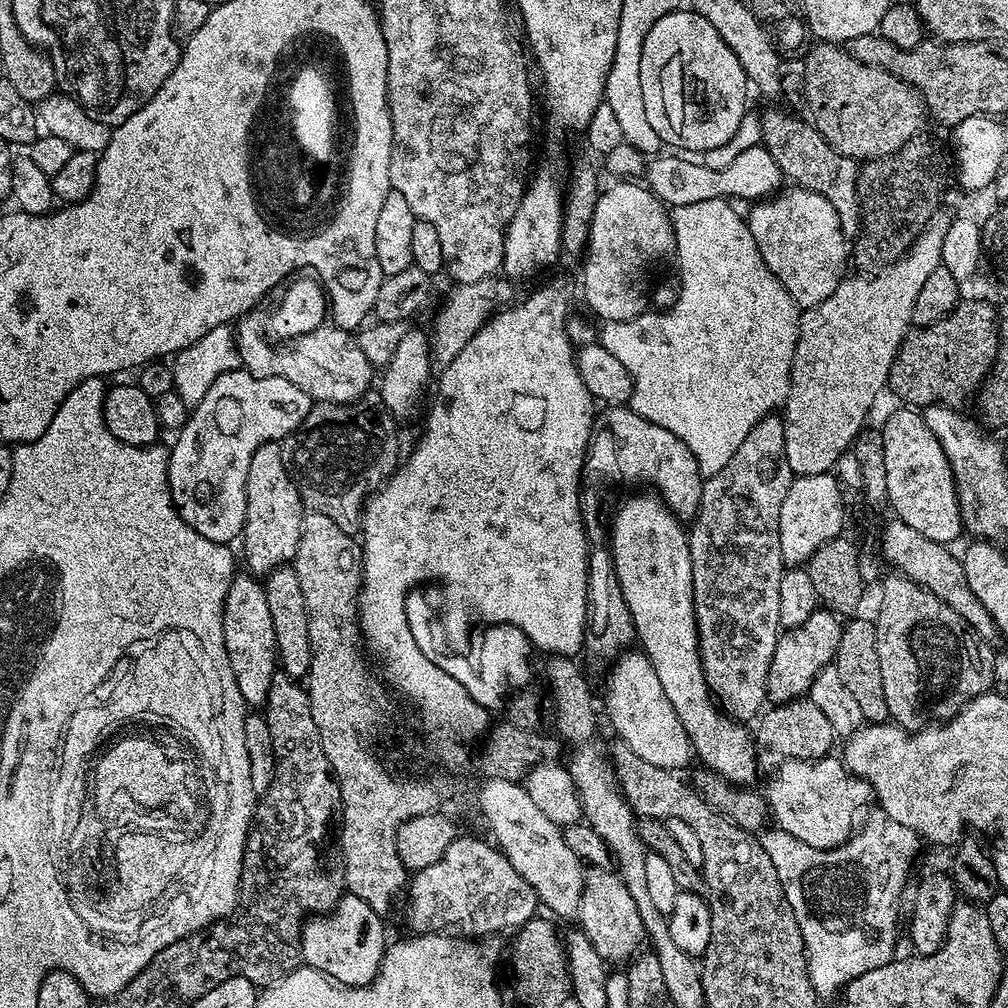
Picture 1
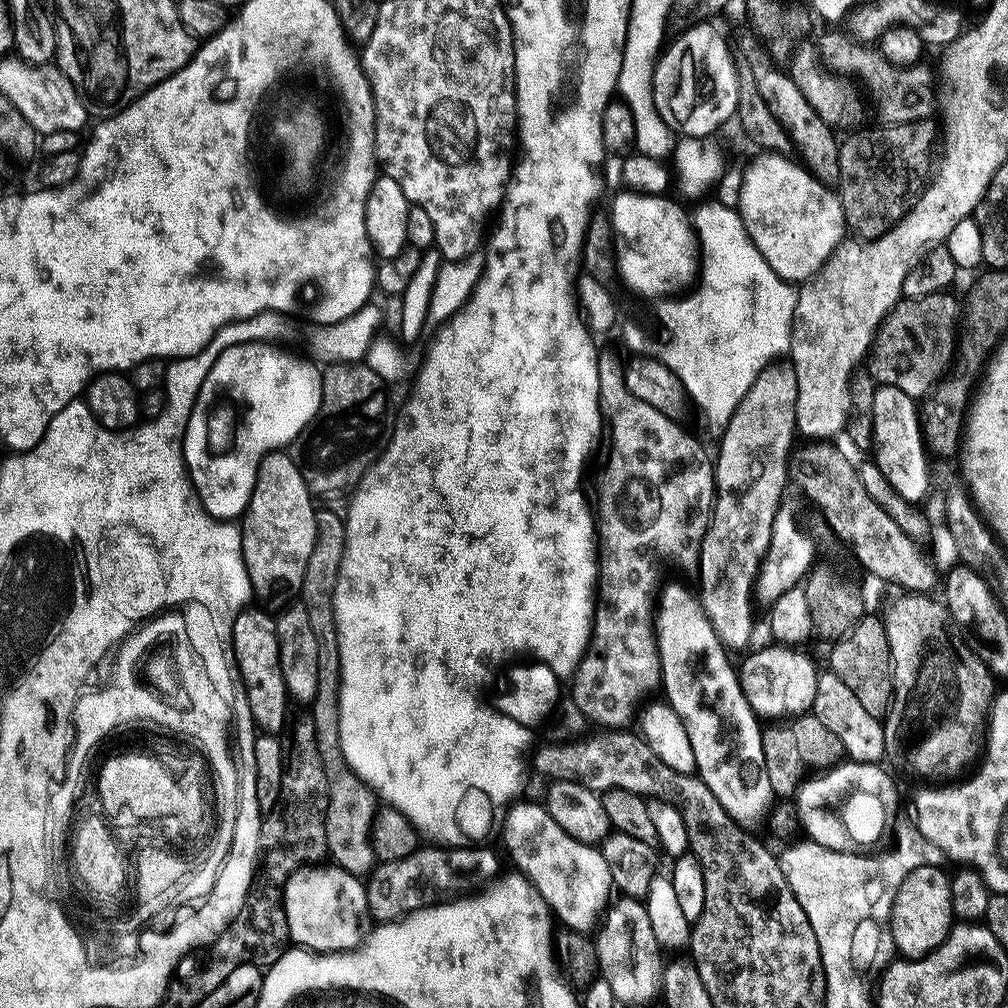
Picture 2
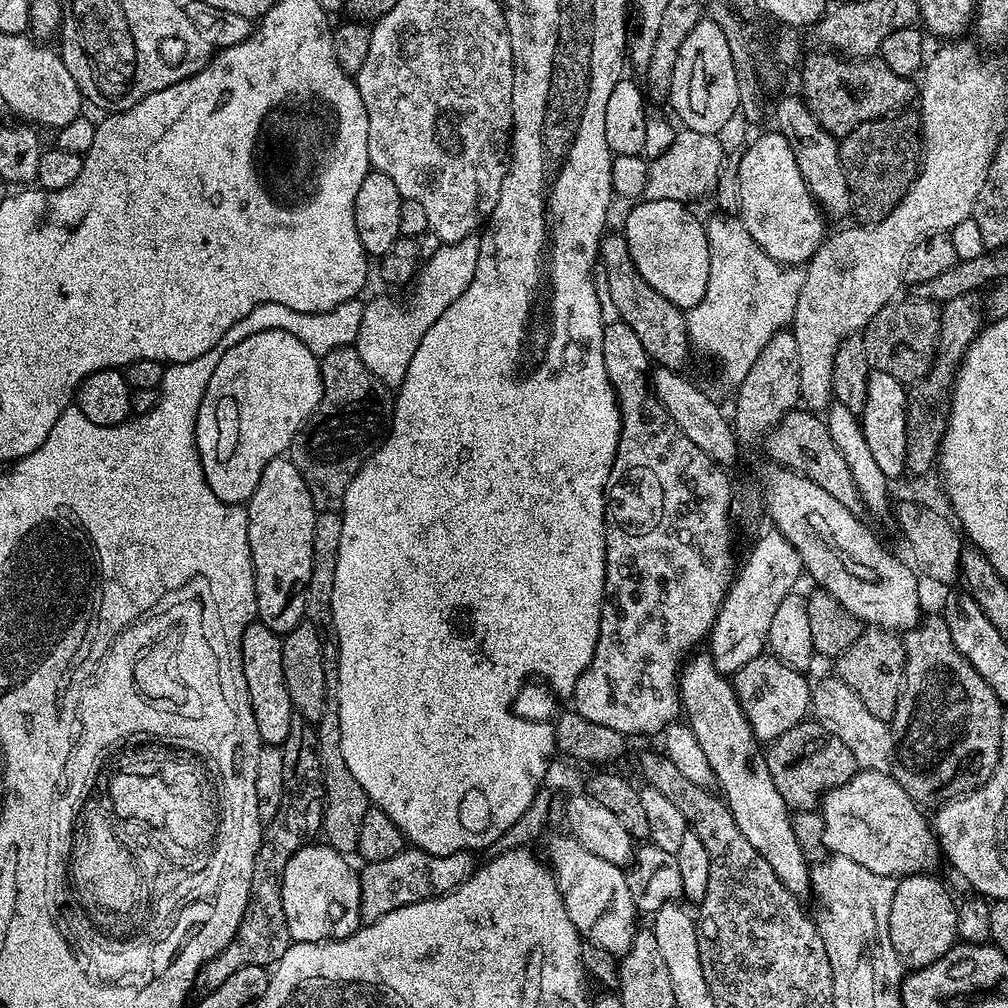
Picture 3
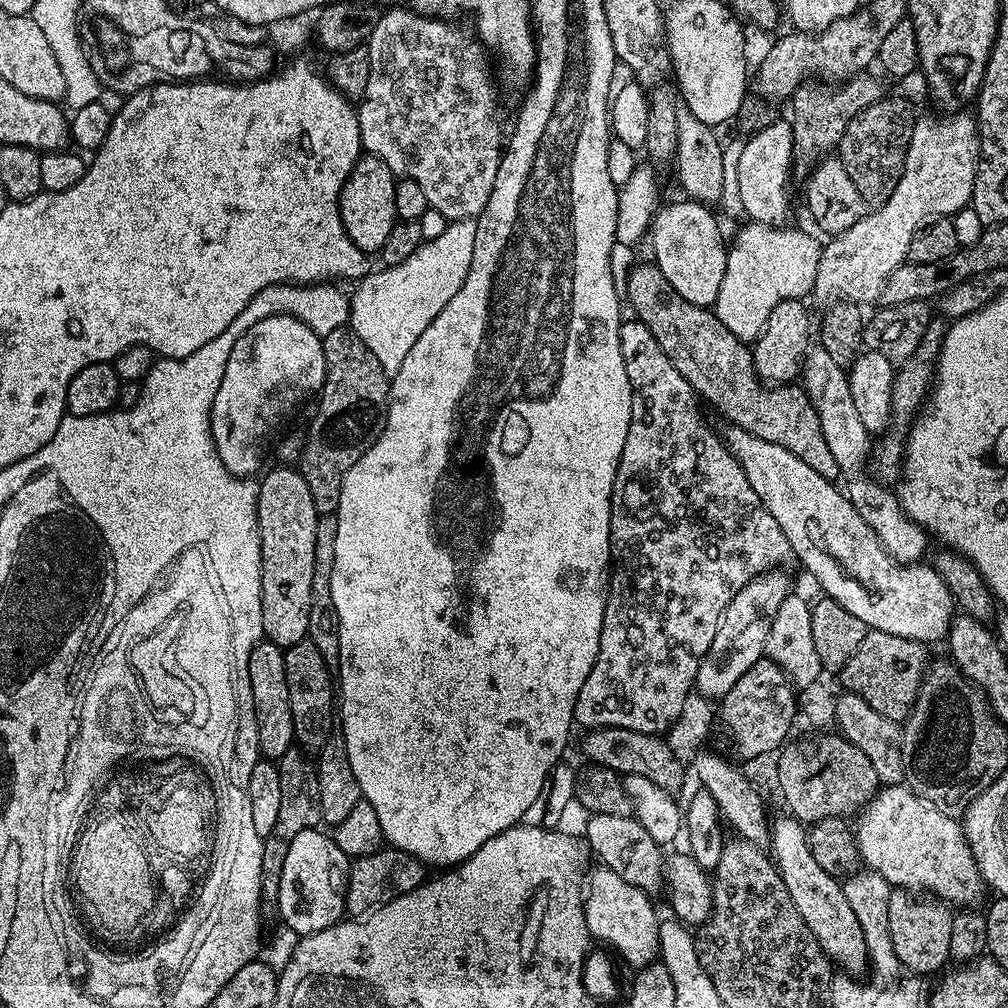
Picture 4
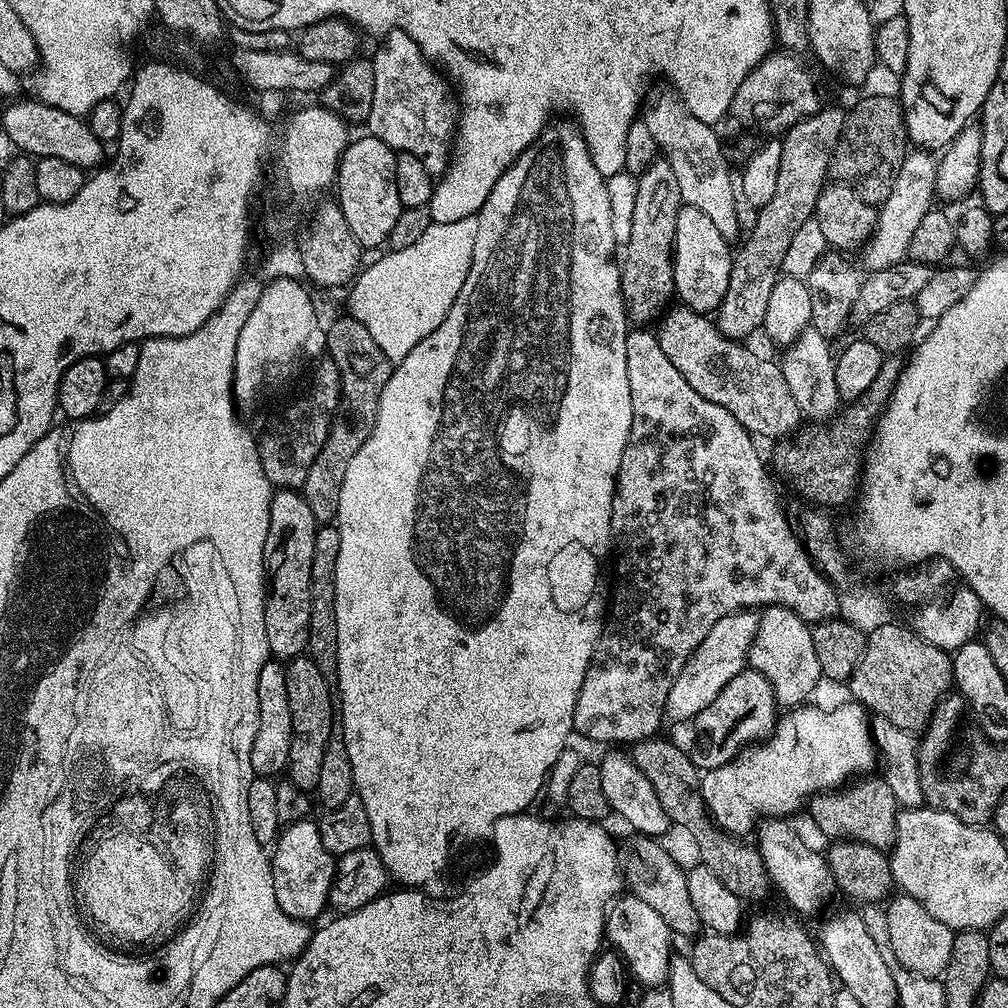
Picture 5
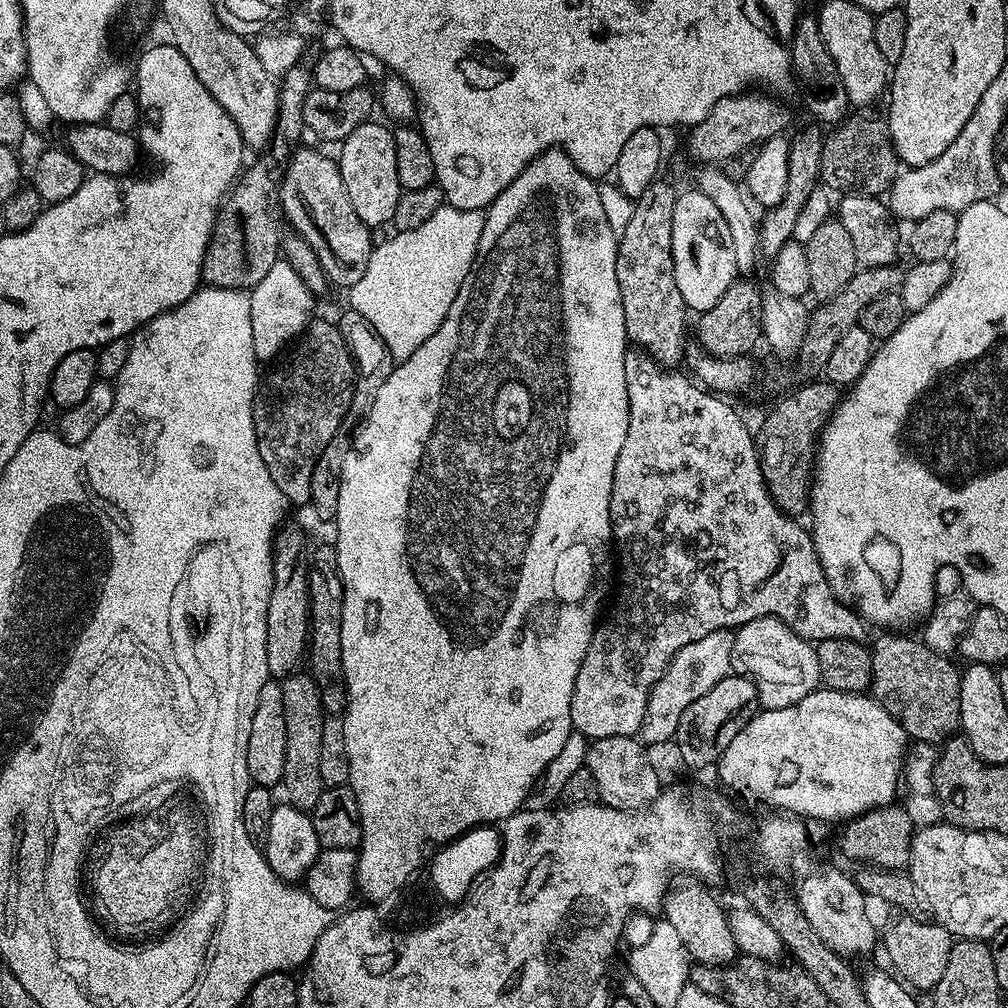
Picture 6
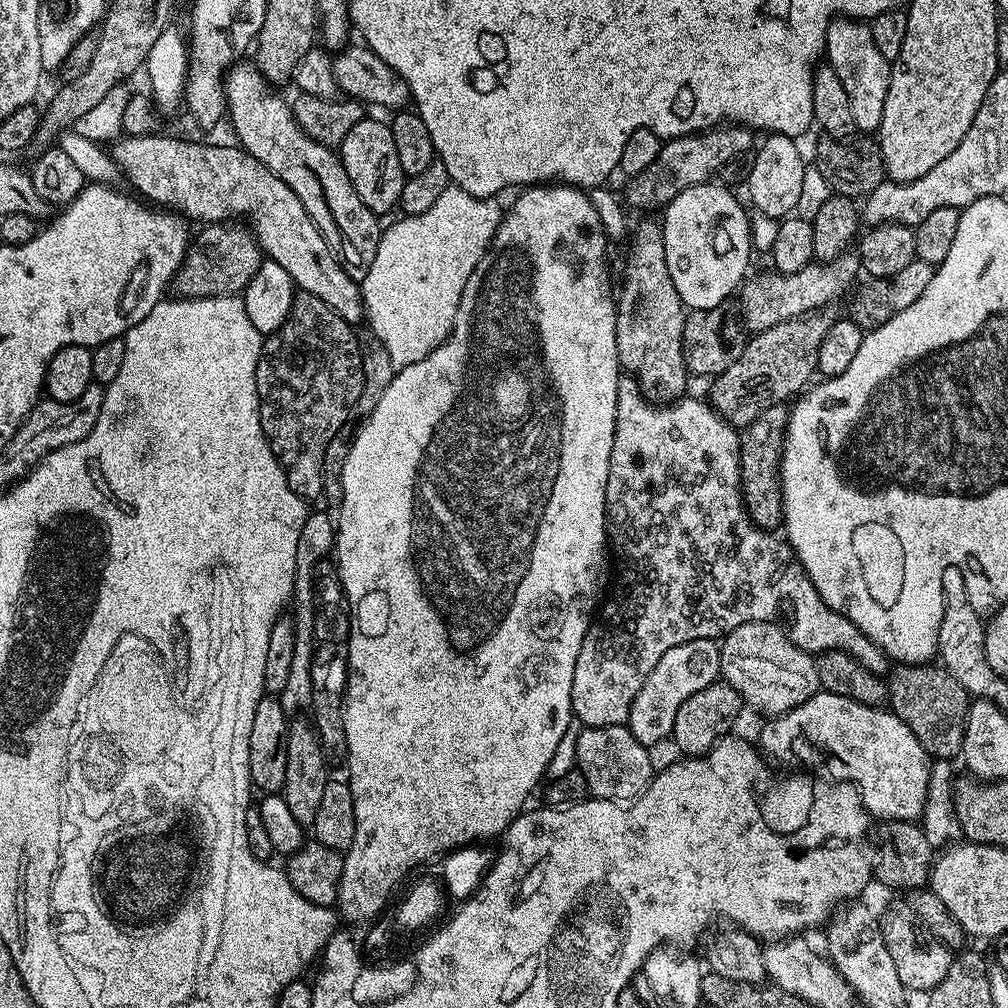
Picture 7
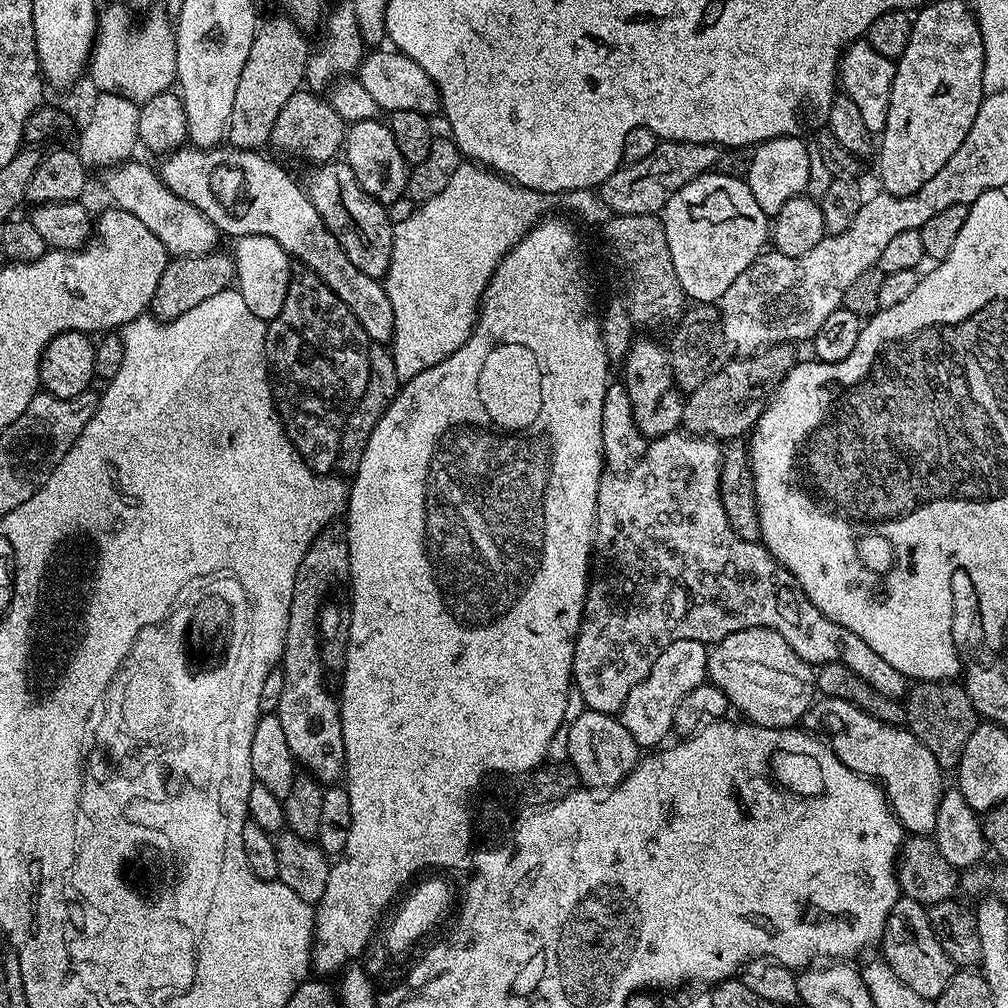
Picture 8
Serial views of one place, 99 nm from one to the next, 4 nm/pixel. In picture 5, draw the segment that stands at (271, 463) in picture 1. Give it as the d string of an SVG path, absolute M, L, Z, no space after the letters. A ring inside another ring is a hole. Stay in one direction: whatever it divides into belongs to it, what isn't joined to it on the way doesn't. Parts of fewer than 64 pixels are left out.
M282 488L273 491L272 501L270 502L270 526L266 534L266 546L264 547L264 559L266 561L266 595L264 598L264 621L266 622L266 642L268 651L275 659L281 662L293 660L296 656L301 655L308 647L308 631L310 630L310 610L312 609L312 567L314 566L314 538L318 521L314 518L314 513L310 506L306 506L306 498L299 491L291 488Z

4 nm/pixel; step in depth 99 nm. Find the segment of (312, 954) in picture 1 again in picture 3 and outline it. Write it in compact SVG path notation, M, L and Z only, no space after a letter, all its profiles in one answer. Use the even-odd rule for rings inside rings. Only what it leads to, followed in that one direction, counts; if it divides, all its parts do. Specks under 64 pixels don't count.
M309 842L286 862L280 880L282 910L288 932L297 944L341 940L361 927L360 877L345 857L327 843Z

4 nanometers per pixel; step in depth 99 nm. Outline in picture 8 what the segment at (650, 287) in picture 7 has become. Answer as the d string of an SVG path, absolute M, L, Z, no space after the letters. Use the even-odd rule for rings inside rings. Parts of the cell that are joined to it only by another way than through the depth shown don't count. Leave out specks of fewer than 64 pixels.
M633 339L628 355L622 361L624 377L622 383L630 398L630 410L634 414L634 426L647 440L662 438L677 431L684 418L684 401L674 382L667 347L656 340Z

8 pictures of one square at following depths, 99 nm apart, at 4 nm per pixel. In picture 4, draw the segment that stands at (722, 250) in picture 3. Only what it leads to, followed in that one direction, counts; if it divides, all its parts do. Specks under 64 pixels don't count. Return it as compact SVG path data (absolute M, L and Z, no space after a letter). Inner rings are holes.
M745 223L745 228L730 240L728 257L726 258L726 274L722 274L722 286L718 286L718 298L714 305L716 317L740 340L755 341L770 318L770 310L778 306L778 302L787 300L804 300L814 286L814 278L818 274L821 241L816 241L808 232L799 232L789 226L773 226L771 224Z

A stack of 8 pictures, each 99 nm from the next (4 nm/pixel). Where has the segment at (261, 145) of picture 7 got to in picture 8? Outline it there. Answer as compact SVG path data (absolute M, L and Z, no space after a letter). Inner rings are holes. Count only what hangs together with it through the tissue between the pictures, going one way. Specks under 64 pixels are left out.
M329 162L311 169L312 177L306 180L306 191L312 205L318 210L322 222L346 250L346 258L362 270L377 278L388 275L392 261L392 225L388 210L375 200L354 178L354 170L346 162Z

